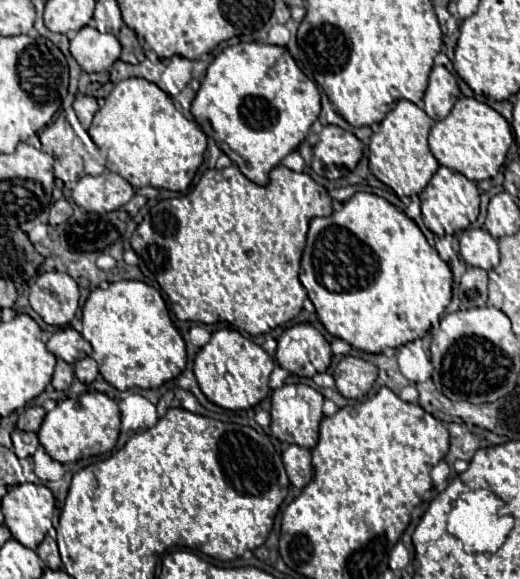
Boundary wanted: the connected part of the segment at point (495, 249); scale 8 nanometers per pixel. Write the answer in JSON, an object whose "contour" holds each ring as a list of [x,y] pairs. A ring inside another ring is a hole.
{"contour":[[[466,229],[460,235],[460,255],[462,259],[472,265],[490,271],[500,263],[498,239],[494,239],[484,229]]]}

